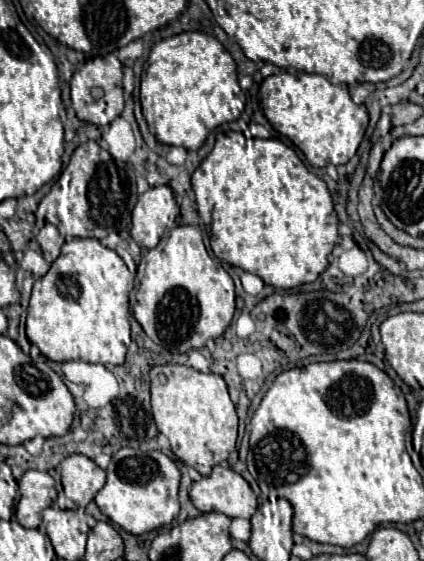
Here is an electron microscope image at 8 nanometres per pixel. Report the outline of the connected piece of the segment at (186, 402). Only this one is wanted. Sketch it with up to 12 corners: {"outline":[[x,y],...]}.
{"outline":[[150,370],[152,416],[178,460],[208,476],[238,416],[224,378]]}

